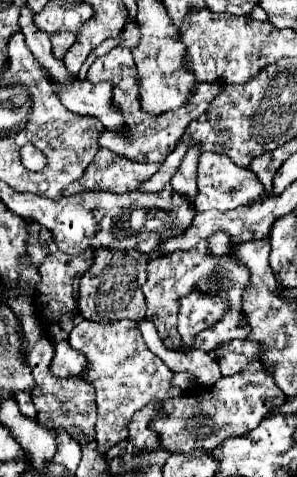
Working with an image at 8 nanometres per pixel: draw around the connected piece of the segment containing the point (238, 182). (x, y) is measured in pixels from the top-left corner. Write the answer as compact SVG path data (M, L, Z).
M201 155L199 157L197 185L199 185L199 193L195 197L195 211L235 209L239 205L247 205L249 201L253 201L265 191L265 187L261 187L261 181L249 169L241 169L235 163L229 163L225 155Z

